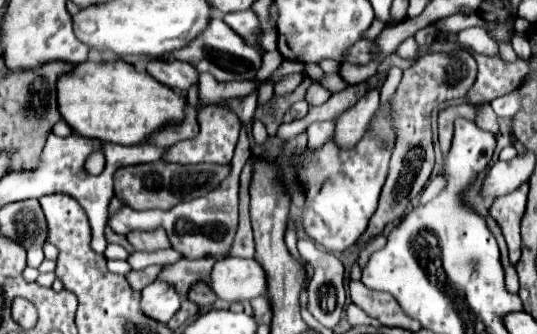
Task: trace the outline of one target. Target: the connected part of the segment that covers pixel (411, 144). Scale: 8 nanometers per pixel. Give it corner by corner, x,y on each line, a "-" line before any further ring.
440,52
440,54
426,54
426,56
420,56
416,60
414,66
410,66
408,70
404,70
404,78
394,94
394,110
398,112
396,116
396,130
398,130
398,142
396,142
396,148
392,152
392,160
390,160
390,168
388,168
388,176
386,176
386,182
382,186
382,194
380,194
380,202
378,202
378,208
374,212
374,216
370,218
372,224
368,224
366,232
360,236
358,244
366,244
368,240
372,240
376,234
380,234
386,224
394,222
394,220
400,220
402,214
406,212
406,206
408,202
418,196
422,192
422,186
426,184
426,180
430,178
432,174
432,168
434,168
434,148
432,148
432,128
430,128
430,112
434,106
438,106
440,102
444,100
450,100
450,98
462,98
468,94
468,88
472,88
476,80
476,60
470,52

